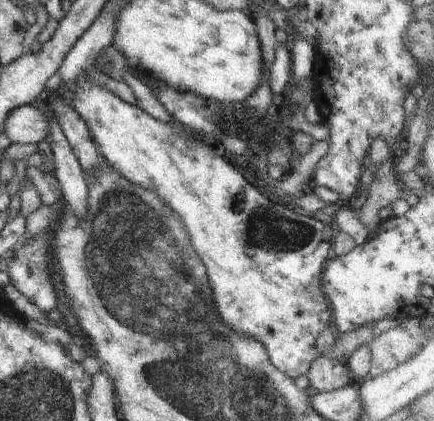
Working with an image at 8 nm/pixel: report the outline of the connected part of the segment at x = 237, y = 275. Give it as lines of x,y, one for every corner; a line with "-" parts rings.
80,78
78,81
79,89
74,92
73,98
69,104
78,112
78,115
87,123
91,131
91,137
98,145
103,159
110,164
120,175
123,175
127,180
130,180
136,185
148,188
155,191
162,201
165,201
180,217
182,223
185,225
186,231
190,236
194,249
200,256
202,263
207,271
207,276
213,291
213,298
216,309
219,311
219,316
227,326
230,326
234,331
242,335
249,335
251,338
258,339
266,347
270,361
286,375
289,375
293,380
300,375
307,375
311,363
321,354
315,345
316,338
326,328
332,325
332,313
326,295
324,295
321,287
321,276
324,273
324,268
327,261
333,256
333,236
330,225
324,224
315,218
304,216
295,213
288,207
282,206
272,202
266,198
264,194
260,193
258,189
250,184
240,171
231,165
225,154
209,144
206,140
198,136
188,135
187,132
181,130
182,126
179,124
167,124
162,122
144,110
138,108
133,104
129,104
122,100
110,90
103,88
101,85
94,85
94,83

